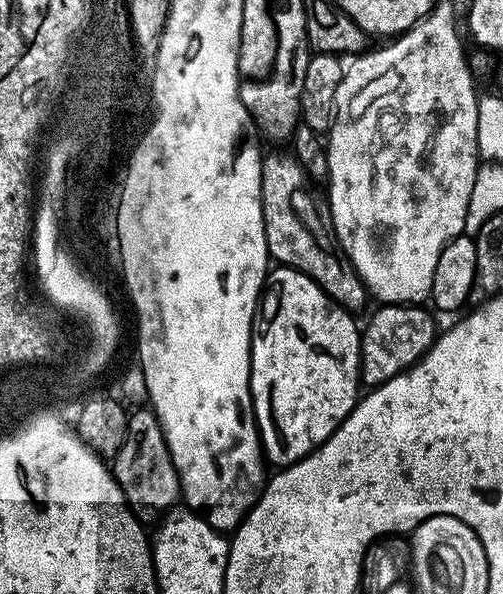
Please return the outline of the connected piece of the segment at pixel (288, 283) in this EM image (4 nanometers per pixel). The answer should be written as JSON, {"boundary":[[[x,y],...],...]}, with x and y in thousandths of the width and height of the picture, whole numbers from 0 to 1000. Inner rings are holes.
{"boundary":[[[557,444],[545,446],[537,453],[527,470],[527,485],[519,492],[515,527],[507,537],[503,584],[499,586],[499,620],[495,621],[495,652],[503,668],[503,692],[511,709],[511,724],[519,731],[519,756],[525,769],[541,783],[545,778],[545,786],[565,788],[577,785],[594,776],[594,773],[608,771],[620,758],[632,758],[660,734],[666,721],[674,721],[674,714],[710,684],[712,668],[722,657],[718,641],[720,551],[714,542],[710,549],[710,542],[702,535],[708,534],[696,524],[684,522],[670,508],[662,508],[658,498],[650,498],[650,492],[642,492],[642,485],[634,485],[634,478],[626,478],[626,471],[618,471],[618,465],[610,465],[600,455],[588,455],[577,448],[561,448]]]}

